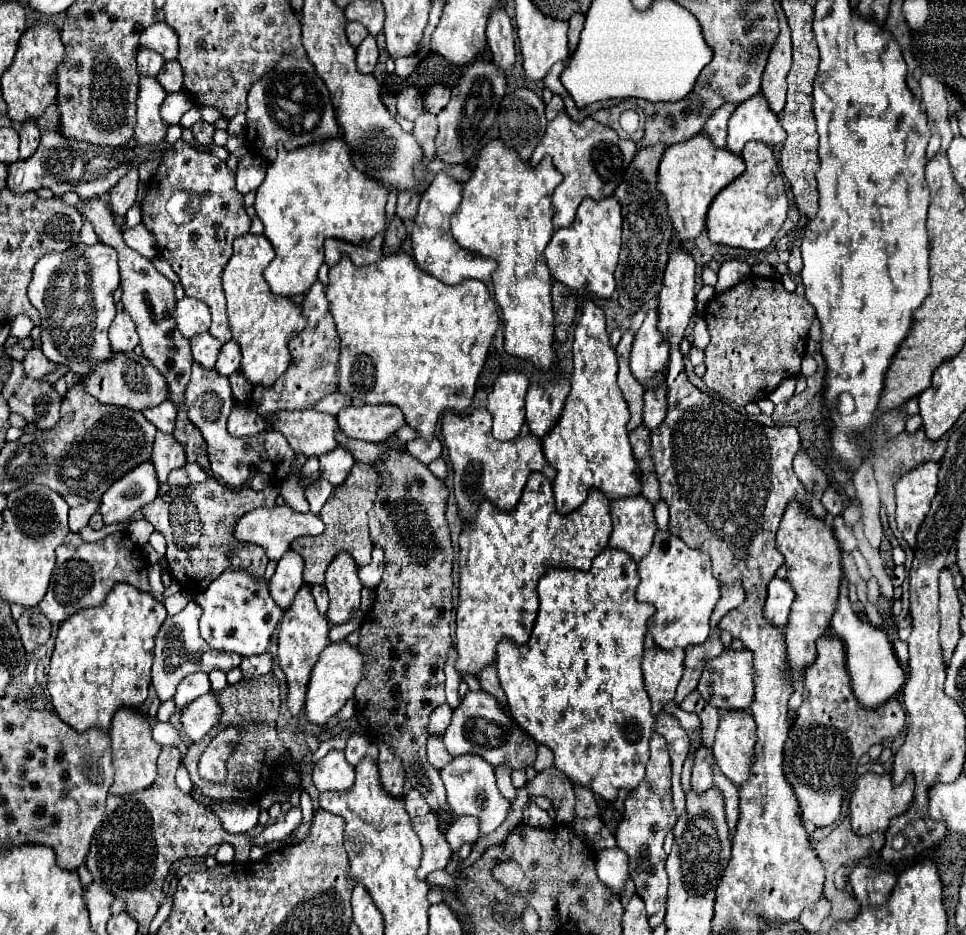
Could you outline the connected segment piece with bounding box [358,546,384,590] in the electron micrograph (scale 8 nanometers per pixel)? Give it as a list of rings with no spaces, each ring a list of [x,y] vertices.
[[[374,546],[372,562],[368,566],[360,568],[358,576],[360,576],[360,580],[362,580],[362,584],[366,588],[374,590],[380,584],[380,580],[382,580],[382,572],[384,572],[384,552],[378,546]]]

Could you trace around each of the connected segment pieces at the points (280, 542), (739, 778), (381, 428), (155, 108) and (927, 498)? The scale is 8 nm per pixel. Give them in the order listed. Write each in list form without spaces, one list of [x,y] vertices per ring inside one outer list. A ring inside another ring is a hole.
[[[274,506],[274,508],[258,508],[258,510],[250,510],[248,514],[244,514],[238,522],[236,522],[236,530],[234,536],[240,542],[248,542],[248,544],[256,544],[262,546],[266,556],[270,560],[280,560],[284,552],[288,552],[290,544],[300,538],[300,536],[318,536],[324,532],[324,522],[316,516],[316,514],[302,514],[302,512],[294,512],[290,506]]]
[[[724,712],[720,716],[720,726],[712,746],[718,768],[736,786],[742,786],[754,764],[754,744],[756,744],[756,724],[748,712]]]
[[[380,404],[380,406],[348,406],[340,410],[338,426],[340,430],[358,440],[366,442],[384,442],[388,436],[392,436],[398,428],[404,426],[404,416],[400,408],[392,404]]]
[[[142,76],[140,78],[140,94],[138,94],[138,124],[134,136],[138,144],[154,144],[164,140],[168,124],[160,118],[160,106],[166,98],[166,90],[158,84],[156,78]]]
[[[926,462],[896,482],[896,524],[910,546],[916,544],[916,532],[930,510],[930,502],[936,496],[936,486],[936,462]]]

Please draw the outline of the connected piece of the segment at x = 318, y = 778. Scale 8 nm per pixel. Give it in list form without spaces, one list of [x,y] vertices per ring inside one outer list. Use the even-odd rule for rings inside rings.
[[[332,750],[316,762],[312,778],[320,792],[348,792],[354,784],[354,766],[348,764],[344,752]]]

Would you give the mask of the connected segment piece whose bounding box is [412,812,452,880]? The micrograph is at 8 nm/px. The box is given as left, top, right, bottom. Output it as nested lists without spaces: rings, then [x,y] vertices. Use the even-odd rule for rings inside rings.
[[[432,812],[420,818],[412,818],[412,826],[422,844],[422,864],[418,870],[418,878],[426,880],[428,874],[432,874],[434,870],[446,868],[446,864],[450,862],[452,850],[448,846],[448,840],[440,832],[438,820]]]

